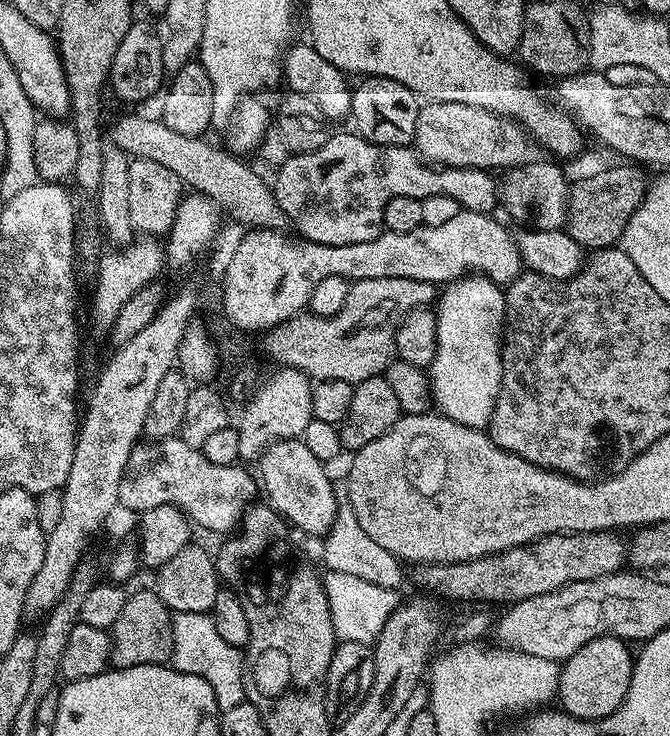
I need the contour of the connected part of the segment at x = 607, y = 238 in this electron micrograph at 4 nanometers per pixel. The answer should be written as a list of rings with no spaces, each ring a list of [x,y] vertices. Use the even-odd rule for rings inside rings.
[[[616,162],[613,168],[608,168],[605,172],[596,172],[593,176],[588,176],[585,180],[580,180],[571,185],[568,189],[568,209],[566,231],[574,242],[578,242],[585,250],[595,250],[598,248],[611,248],[619,245],[624,239],[626,222],[638,210],[638,206],[644,200],[644,193],[647,192],[649,181],[644,180],[645,169],[632,162]]]

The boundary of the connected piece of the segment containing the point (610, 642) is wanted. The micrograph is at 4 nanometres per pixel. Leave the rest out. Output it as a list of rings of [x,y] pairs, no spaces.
[[[616,636],[594,638],[594,642],[586,642],[582,650],[575,652],[569,660],[563,661],[560,670],[560,691],[558,704],[563,711],[571,714],[574,720],[604,720],[627,698],[630,690],[630,678],[634,671],[634,652],[629,645]]]

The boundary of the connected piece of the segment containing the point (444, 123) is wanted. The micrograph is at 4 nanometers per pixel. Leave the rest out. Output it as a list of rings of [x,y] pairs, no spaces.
[[[424,102],[420,105],[418,126],[414,147],[417,155],[429,166],[442,168],[483,168],[485,170],[509,170],[522,168],[527,164],[539,161],[542,148],[533,137],[524,131],[520,123],[510,116],[496,116],[478,106],[466,106],[462,102]]]

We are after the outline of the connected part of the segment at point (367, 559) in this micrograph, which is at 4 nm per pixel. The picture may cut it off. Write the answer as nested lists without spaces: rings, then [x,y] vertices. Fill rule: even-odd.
[[[340,482],[335,485],[336,490],[336,516],[331,530],[323,537],[322,558],[328,570],[343,572],[361,578],[370,584],[376,584],[380,588],[397,591],[402,580],[402,564],[396,556],[379,546],[378,542],[370,538],[355,517],[353,508],[349,504],[349,492],[347,483]]]

